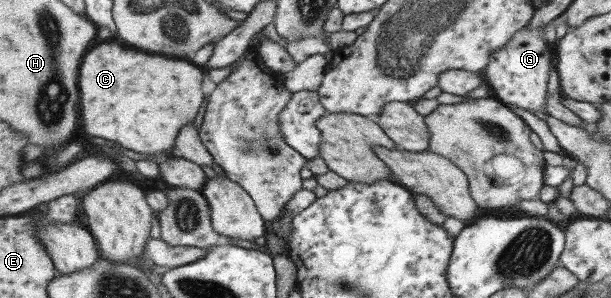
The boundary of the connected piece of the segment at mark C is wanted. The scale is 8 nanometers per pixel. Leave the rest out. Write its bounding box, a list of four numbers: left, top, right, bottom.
[76,40,203,157]

